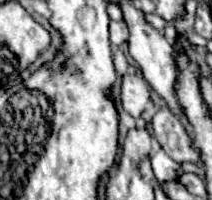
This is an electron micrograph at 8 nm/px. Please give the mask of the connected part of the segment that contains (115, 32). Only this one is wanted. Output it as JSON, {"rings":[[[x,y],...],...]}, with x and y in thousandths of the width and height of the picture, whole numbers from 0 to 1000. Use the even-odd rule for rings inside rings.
{"rings":[[[580,100],[571,110],[524,110],[514,160],[524,160],[524,220],[533,230],[580,230],[608,190],[608,150],[599,150],[599,120]]]}

